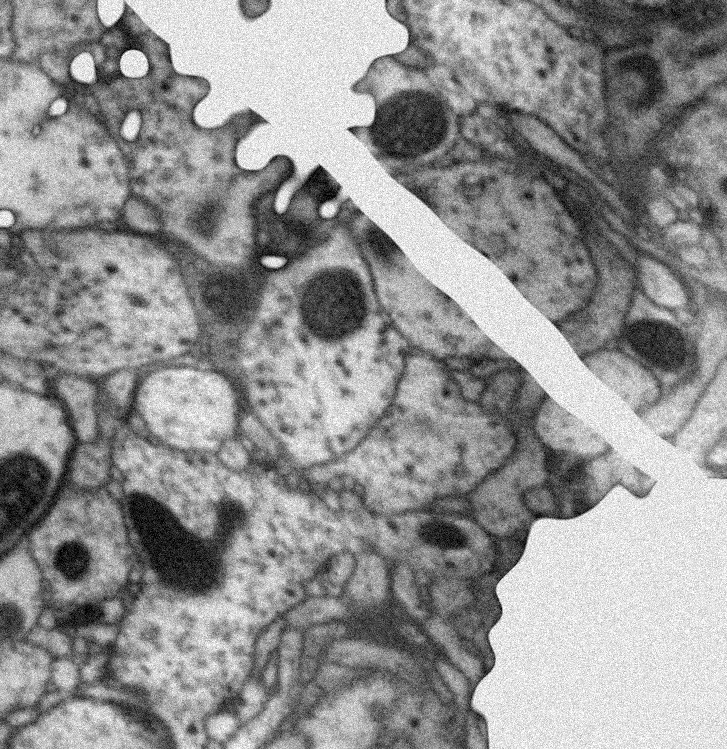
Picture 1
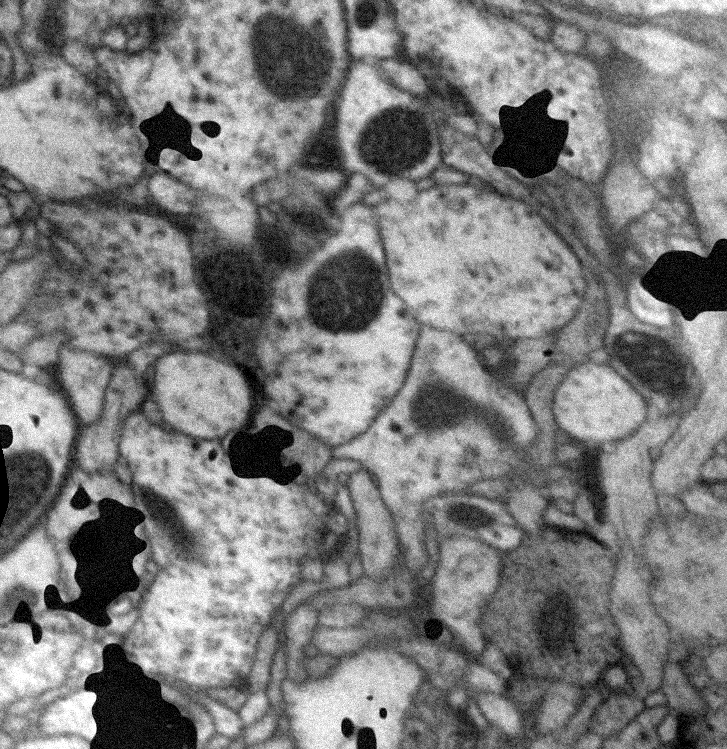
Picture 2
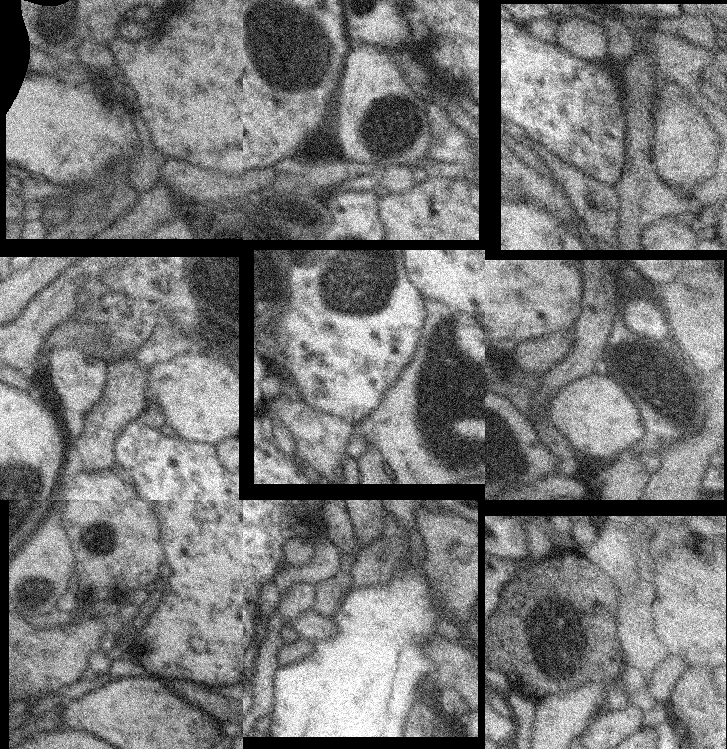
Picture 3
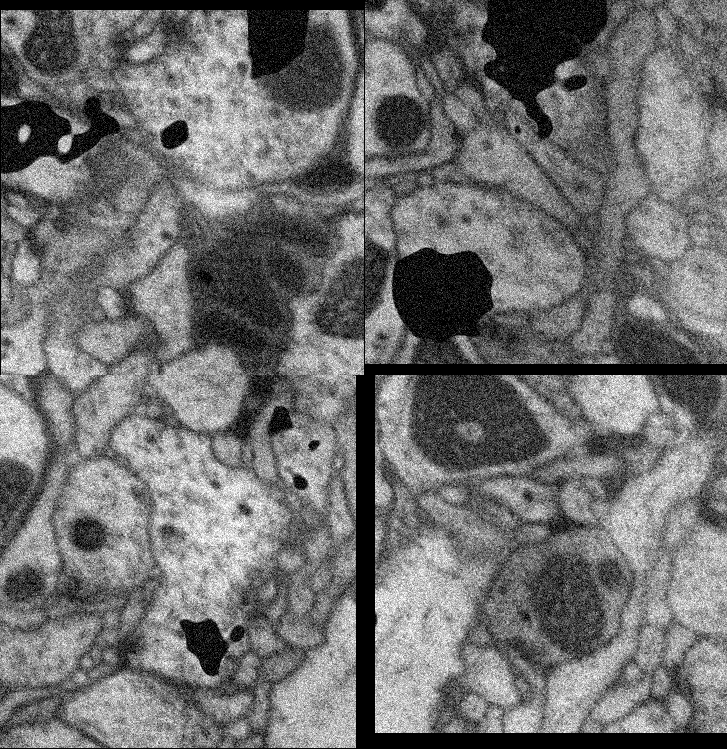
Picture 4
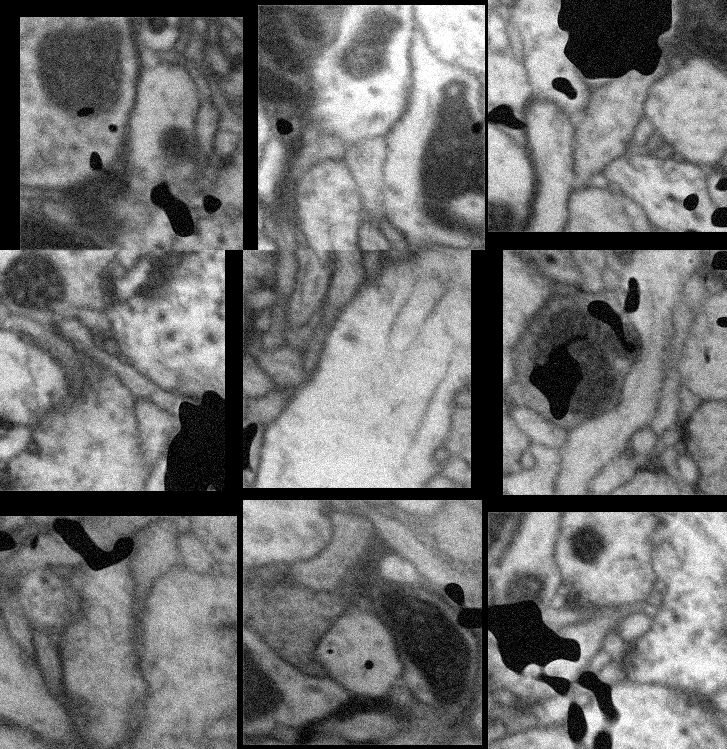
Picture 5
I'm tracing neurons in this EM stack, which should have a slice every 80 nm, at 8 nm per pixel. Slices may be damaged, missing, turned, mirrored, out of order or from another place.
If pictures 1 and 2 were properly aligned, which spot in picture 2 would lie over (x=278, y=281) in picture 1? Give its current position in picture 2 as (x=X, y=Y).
(x=286, y=272)

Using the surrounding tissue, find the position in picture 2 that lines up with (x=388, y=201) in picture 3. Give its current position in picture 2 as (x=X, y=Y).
(x=394, y=212)

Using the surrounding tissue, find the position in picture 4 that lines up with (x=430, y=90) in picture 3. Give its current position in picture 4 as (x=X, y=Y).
(x=437, y=90)

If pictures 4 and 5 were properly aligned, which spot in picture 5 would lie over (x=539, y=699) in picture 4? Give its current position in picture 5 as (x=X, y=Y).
(x=546, y=461)

